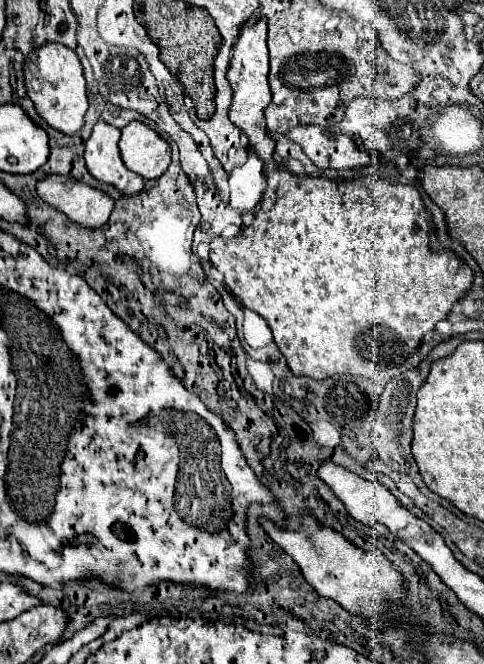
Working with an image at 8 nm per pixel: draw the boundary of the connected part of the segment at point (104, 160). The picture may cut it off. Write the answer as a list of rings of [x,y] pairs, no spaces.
[[[102,119],[94,125],[90,139],[86,141],[84,161],[88,173],[104,183],[114,185],[122,195],[132,197],[138,195],[144,187],[144,179],[130,169],[120,159],[118,151],[120,129],[104,123]]]

